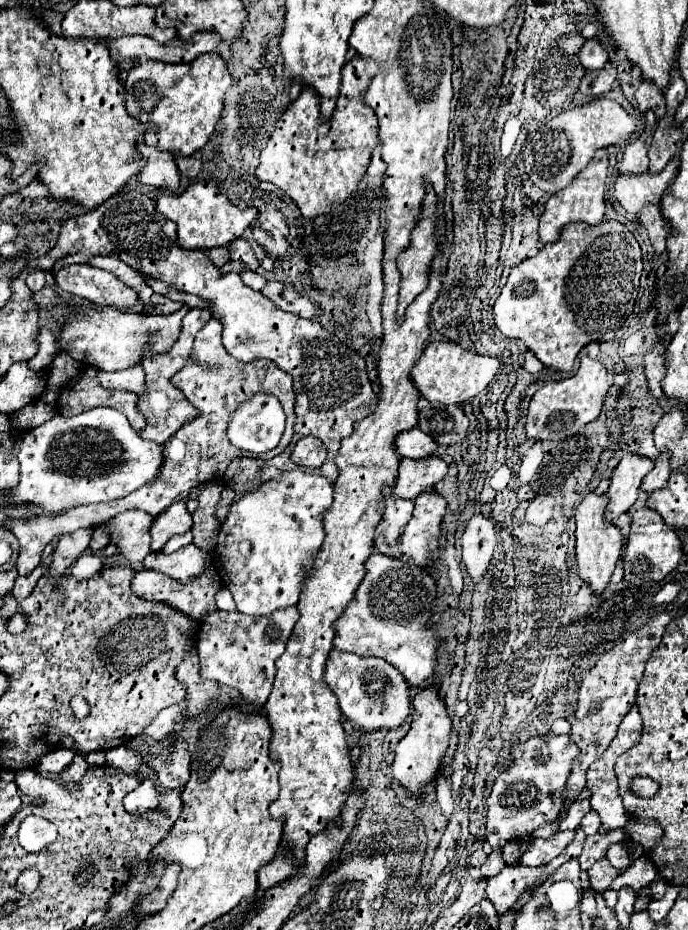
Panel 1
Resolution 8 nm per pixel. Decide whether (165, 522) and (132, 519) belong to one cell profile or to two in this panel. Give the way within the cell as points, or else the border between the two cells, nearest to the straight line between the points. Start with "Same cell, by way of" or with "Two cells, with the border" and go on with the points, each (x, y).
Two cells, with the border (152, 551), (150, 547), (152, 540), (150, 535), (150, 529), (153, 525), (154, 517)

